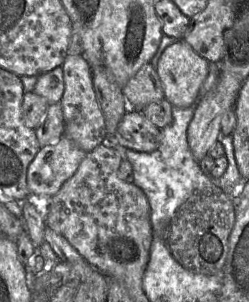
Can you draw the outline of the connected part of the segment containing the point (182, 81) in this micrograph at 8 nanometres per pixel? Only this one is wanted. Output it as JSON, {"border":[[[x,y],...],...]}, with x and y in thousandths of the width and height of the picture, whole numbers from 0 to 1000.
{"border":[[[727,129],[663,159],[627,235],[651,272],[659,321],[691,348],[747,358],[795,321],[839,238],[839,202]]]}

